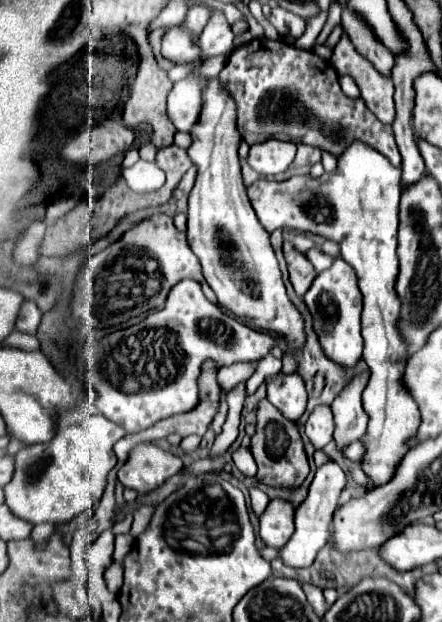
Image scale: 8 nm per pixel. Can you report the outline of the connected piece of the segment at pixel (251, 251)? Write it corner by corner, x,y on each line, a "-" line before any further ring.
207,78
203,88
203,108
191,128
191,146
187,156
197,166
195,186
189,194
187,240
193,254
203,266
203,276
223,308
237,318
249,320
255,328
277,332
289,342
289,352
283,354
283,372
291,374
299,366
299,352
307,340
303,314
289,300
275,252
269,242
269,232
261,226
247,198
241,164
237,130
237,104
217,78

